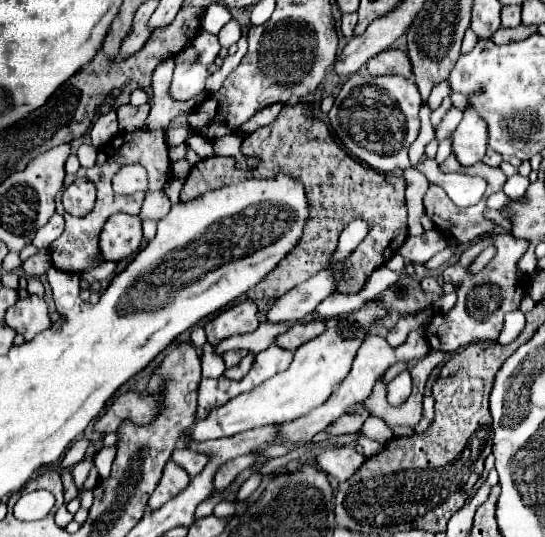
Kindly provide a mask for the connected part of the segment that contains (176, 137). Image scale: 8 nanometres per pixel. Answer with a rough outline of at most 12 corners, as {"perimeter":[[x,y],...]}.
{"perimeter":[[169,128],[167,144],[183,144],[193,132],[185,128]]}

